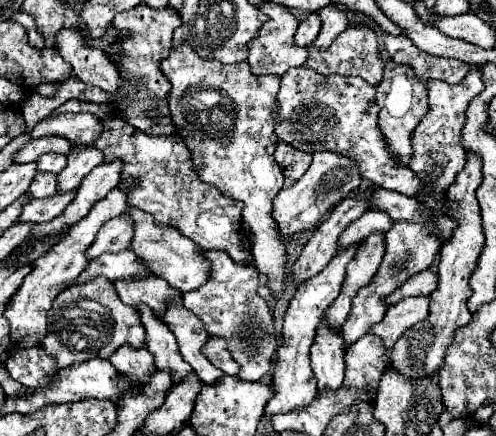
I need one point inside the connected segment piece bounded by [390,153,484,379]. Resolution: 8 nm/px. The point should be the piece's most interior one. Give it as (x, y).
(420, 351)

